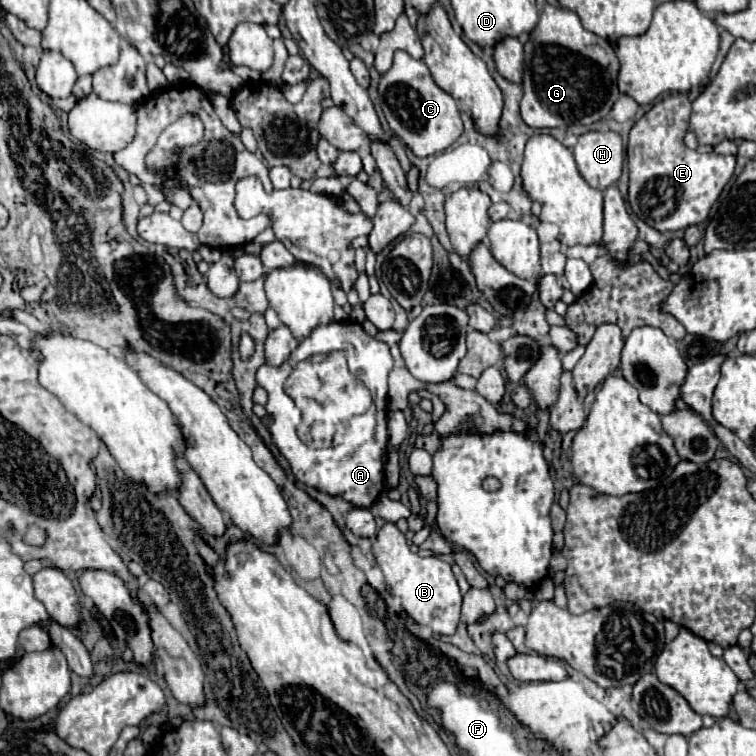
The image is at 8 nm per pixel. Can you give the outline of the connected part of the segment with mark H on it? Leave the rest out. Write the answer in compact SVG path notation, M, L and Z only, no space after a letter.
M587 131L579 135L573 155L581 177L599 191L607 189L621 177L623 141L619 133Z

